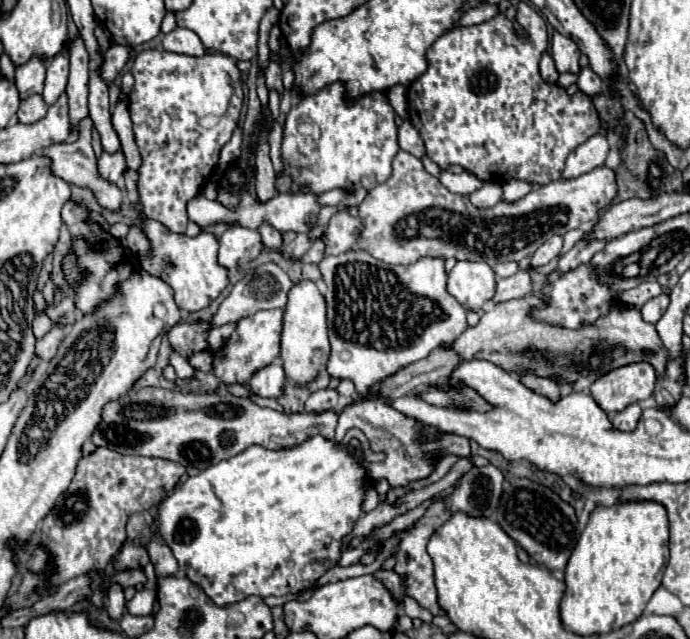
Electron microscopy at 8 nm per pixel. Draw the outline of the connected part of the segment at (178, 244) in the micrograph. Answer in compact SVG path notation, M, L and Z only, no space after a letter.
M144 217L142 229L152 243L152 255L144 257L140 265L174 289L174 299L180 309L200 311L208 307L228 285L228 271L218 263L218 239L212 233L202 231L198 237L178 235L166 231L162 223L148 217Z

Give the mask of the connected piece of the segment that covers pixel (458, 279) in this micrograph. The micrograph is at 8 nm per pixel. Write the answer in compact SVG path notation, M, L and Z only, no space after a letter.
M458 261L448 273L448 293L474 311L494 297L494 283L494 271L488 263Z

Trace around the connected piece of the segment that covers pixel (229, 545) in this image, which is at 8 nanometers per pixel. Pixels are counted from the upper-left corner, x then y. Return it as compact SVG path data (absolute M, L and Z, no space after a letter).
M312 435L310 439L306 439L300 445L294 445L290 449L278 449L278 451L252 445L246 451L242 451L240 455L230 457L226 461L220 461L220 463L200 471L194 477L188 477L186 483L182 487L178 487L172 497L168 497L166 501L160 503L158 517L152 521L152 525L160 527L160 533L164 535L166 543L174 551L174 557L178 559L180 569L184 569L184 573L190 577L190 581L200 585L216 605L236 603L236 601L242 601L250 595L256 595L256 597L288 595L288 593L298 593L298 591L310 587L328 569L338 565L338 561L342 557L342 541L354 529L354 523L362 515L362 501L366 497L366 483L368 483L368 469L364 465L360 465L360 457L356 453L352 453L348 449L348 445L326 439L322 435Z

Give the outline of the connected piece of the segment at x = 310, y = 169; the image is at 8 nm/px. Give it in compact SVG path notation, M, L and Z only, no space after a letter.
M332 83L316 95L304 97L290 109L286 117L282 141L282 159L286 173L292 177L292 183L298 185L298 191L304 189L316 195L336 187L352 193L362 187L368 191L374 189L392 175L392 159L400 151L398 127L394 123L394 117L394 109L390 107L390 101L386 99L384 91L372 91L356 101L346 101L346 85Z

